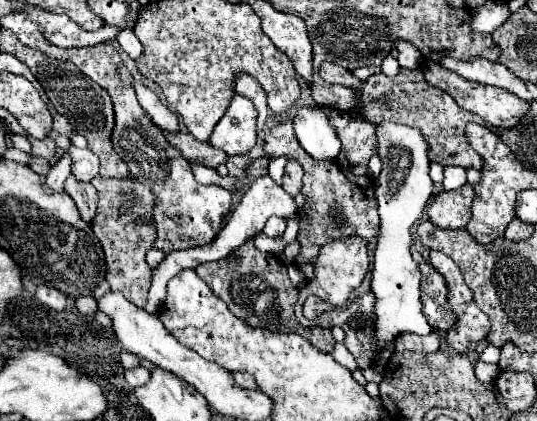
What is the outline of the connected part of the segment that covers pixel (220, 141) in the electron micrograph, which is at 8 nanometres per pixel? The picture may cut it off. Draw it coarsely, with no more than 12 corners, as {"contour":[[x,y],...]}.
{"contour":[[235,95],[209,143],[243,155],[257,141],[257,113]]}

